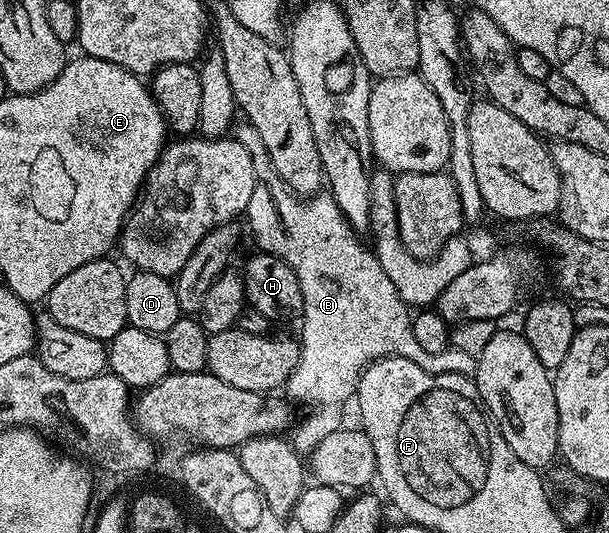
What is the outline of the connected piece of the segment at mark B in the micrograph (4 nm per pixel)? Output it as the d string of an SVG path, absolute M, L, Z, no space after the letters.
M272 182L273 184L262 183L251 194L251 202L245 207L244 215L249 216L249 228L253 231L253 236L257 239L257 248L262 253L272 253L278 256L283 262L287 264L295 272L295 278L299 280L299 287L303 294L303 308L299 317L299 324L301 324L301 336L299 335L299 343L301 345L301 357L297 363L297 369L289 376L289 383L287 385L288 399L292 401L294 405L306 404L313 413L310 416L305 416L299 423L292 429L293 436L291 435L291 443L298 452L302 454L310 454L315 450L323 438L327 437L327 434L331 434L342 427L343 421L341 421L341 404L345 404L354 399L355 389L357 387L357 380L361 376L361 373L369 367L370 364L374 364L376 360L382 360L388 356L398 356L399 358L407 358L411 362L415 362L424 372L434 372L435 374L459 374L460 376L468 376L470 378L476 377L477 374L477 358L471 354L467 354L463 350L453 348L451 354L442 354L439 356L432 356L427 354L427 350L422 350L419 346L419 342L415 342L415 334L413 333L413 322L411 319L411 312L407 305L403 302L403 298L399 298L399 290L395 290L394 284L391 283L391 278L387 278L387 273L383 271L383 266L379 266L379 258L377 253L373 251L372 247L368 243L365 244L359 233L349 225L347 218L343 214L343 210L339 210L339 206L334 202L332 195L318 194L308 198L302 198L300 196L293 195L284 184L280 182Z

